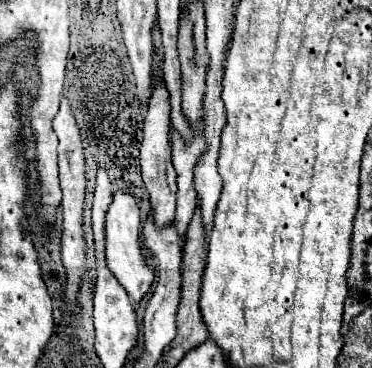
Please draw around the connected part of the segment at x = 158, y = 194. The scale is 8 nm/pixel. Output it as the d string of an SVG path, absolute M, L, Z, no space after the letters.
M153 86L153 94L149 100L147 116L145 116L145 128L143 128L143 144L141 144L141 174L143 182L147 186L147 192L151 196L151 206L155 212L155 224L167 226L175 218L175 194L177 194L177 182L175 182L175 168L171 162L171 106L169 106L169 90L167 86Z

